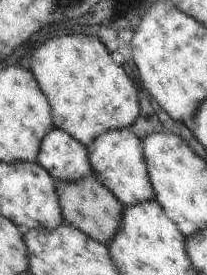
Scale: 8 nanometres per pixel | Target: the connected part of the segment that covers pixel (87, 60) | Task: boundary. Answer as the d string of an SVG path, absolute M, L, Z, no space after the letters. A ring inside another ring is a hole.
M69 35L45 41L29 61L29 71L51 107L53 127L65 131L85 148L105 131L130 128L140 116L135 85L109 55L94 36Z

